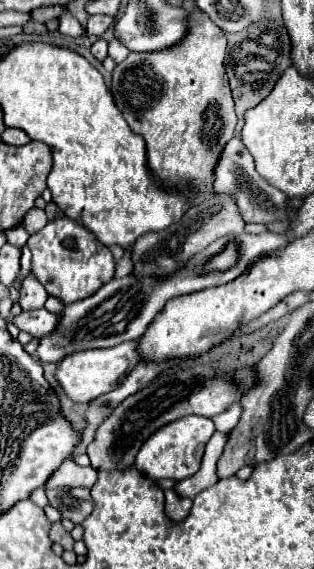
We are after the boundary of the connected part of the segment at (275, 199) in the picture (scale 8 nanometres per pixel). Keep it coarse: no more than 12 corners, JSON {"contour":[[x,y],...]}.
{"contour":[[233,137],[215,167],[215,191],[231,193],[245,223],[293,221]]}

